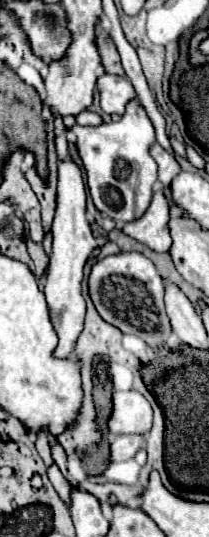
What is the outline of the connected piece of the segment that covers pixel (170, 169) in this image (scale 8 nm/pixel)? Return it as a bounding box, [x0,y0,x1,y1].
[151,143,181,187]

